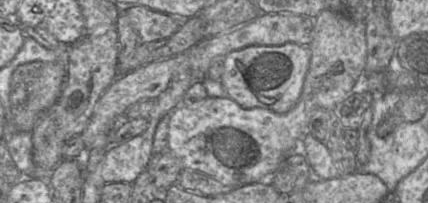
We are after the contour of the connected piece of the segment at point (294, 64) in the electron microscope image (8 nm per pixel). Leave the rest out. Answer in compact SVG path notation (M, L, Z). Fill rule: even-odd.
M285 43L278 46L249 46L232 51L224 57L224 70L219 81L226 90L228 97L243 108L263 108L275 113L285 113L300 98L309 69L310 58L309 48L296 43Z

